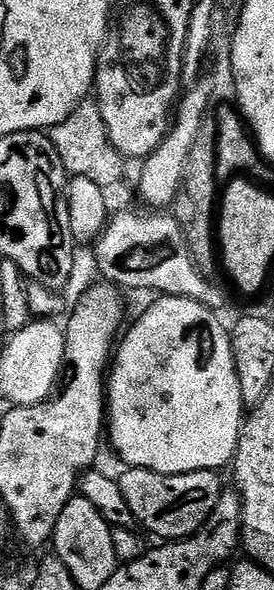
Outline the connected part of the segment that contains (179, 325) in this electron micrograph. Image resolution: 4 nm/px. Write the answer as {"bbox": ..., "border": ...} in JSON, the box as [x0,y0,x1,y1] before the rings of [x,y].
{"bbox":[105,296,245,474],"border":[[[159,296],[154,300],[156,302],[128,328],[127,335],[123,334],[118,339],[117,349],[114,351],[113,361],[110,363],[109,373],[105,378],[105,426],[109,434],[111,430],[111,446],[119,453],[120,460],[124,462],[122,465],[127,468],[148,470],[158,474],[188,474],[202,470],[222,471],[222,466],[232,465],[235,449],[239,446],[239,432],[243,429],[245,421],[245,407],[241,396],[241,386],[237,380],[235,357],[228,327],[225,328],[219,323],[220,315],[216,311],[199,302],[170,296]]]}

